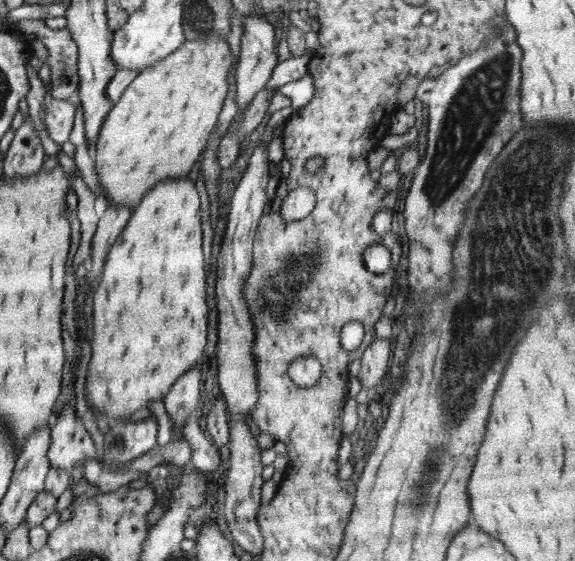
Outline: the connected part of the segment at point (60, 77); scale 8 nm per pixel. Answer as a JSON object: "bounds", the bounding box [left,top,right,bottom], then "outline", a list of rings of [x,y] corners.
{"bounds":[16,19,79,100],"outline":[[[23,19],[16,22],[19,29],[34,34],[49,51],[48,61],[52,68],[50,95],[56,99],[68,100],[79,91],[78,46],[72,41],[68,28],[54,30],[42,20]]]}

